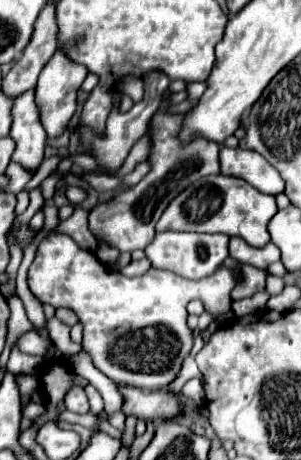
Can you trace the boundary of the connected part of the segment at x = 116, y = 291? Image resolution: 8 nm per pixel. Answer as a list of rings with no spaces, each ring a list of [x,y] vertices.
[[[66,234],[48,236],[40,244],[36,258],[28,272],[28,286],[38,300],[54,308],[70,308],[78,314],[84,326],[82,346],[92,356],[94,366],[100,372],[104,372],[108,378],[112,378],[116,384],[130,384],[142,390],[166,388],[170,382],[176,380],[182,368],[182,362],[189,355],[193,345],[193,333],[187,324],[186,306],[188,302],[201,299],[205,311],[210,312],[216,320],[218,316],[230,312],[230,304],[232,304],[230,292],[236,284],[238,280],[228,268],[220,268],[210,278],[204,278],[198,282],[180,278],[178,274],[172,274],[166,270],[154,270],[154,268],[150,268],[140,278],[126,278],[124,274],[110,271],[106,266],[102,266],[102,262],[96,258],[94,253],[82,250]]]

